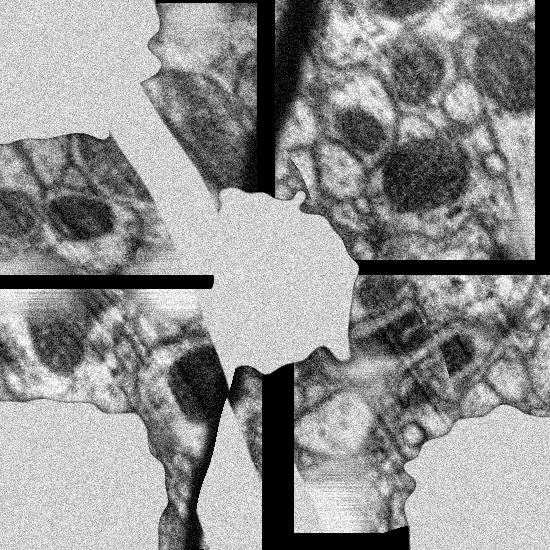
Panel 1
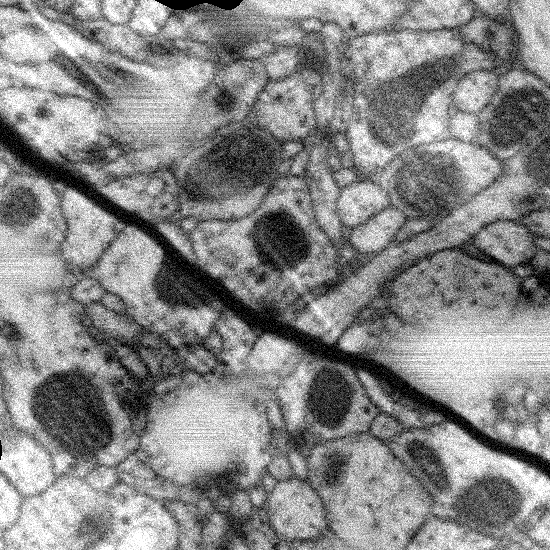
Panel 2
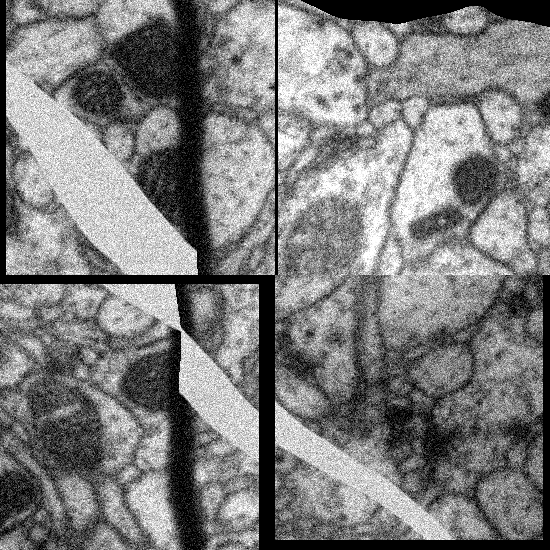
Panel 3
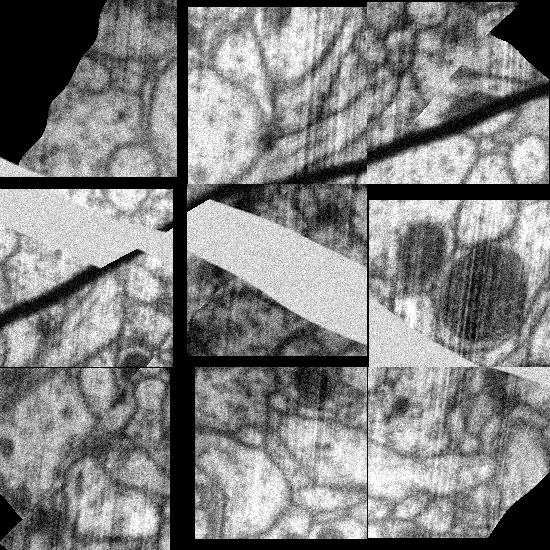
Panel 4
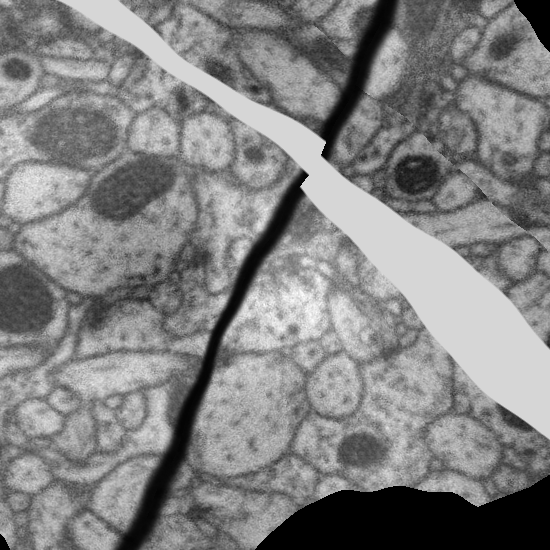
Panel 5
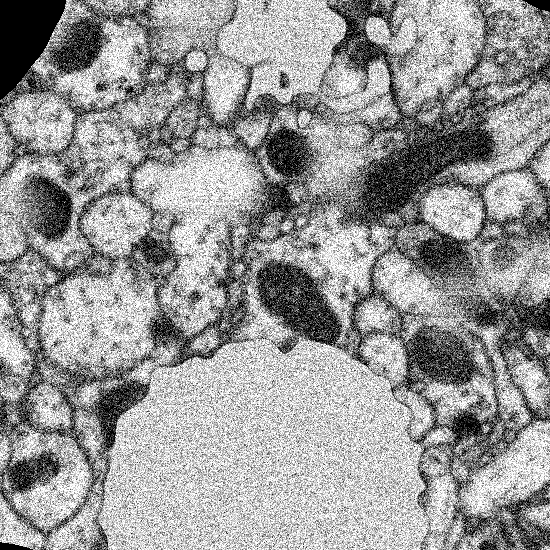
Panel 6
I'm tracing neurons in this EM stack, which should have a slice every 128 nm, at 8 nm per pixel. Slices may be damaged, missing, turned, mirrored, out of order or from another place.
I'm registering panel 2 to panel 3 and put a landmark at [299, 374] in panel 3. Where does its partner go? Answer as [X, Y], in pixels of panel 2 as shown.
[285, 364]

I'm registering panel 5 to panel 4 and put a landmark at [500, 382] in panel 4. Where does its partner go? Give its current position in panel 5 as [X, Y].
[93, 44]

